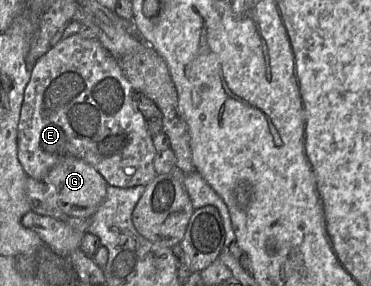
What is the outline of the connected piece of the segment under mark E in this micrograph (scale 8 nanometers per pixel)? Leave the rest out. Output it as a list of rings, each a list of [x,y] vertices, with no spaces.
[[[73,34],[53,45],[34,64],[20,111],[18,159],[27,177],[44,182],[46,187],[45,178],[51,168],[60,158],[71,156],[93,166],[110,186],[146,186],[157,175],[153,164],[157,151],[143,115],[133,104],[132,92],[133,88],[124,76],[118,59],[98,39],[84,39]]]

